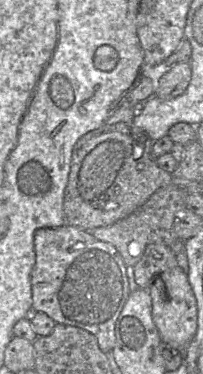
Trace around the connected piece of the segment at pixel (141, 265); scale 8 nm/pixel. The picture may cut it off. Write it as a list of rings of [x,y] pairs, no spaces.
[[[150,244],[141,259],[133,266],[134,278],[139,289],[148,289],[161,273],[178,266],[171,248],[164,244]]]

